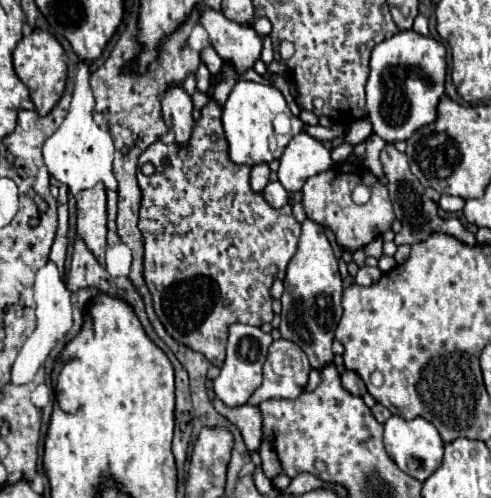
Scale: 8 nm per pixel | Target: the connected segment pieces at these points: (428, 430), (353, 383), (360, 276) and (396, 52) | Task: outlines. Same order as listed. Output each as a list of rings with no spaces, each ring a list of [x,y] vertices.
[[[390,416],[384,424],[384,446],[388,456],[398,464],[398,468],[420,482],[424,482],[442,464],[444,456],[444,442],[438,430],[424,418],[404,420],[400,416]]]
[[[344,370],[344,372],[342,372],[342,386],[344,386],[350,394],[354,394],[354,396],[366,394],[366,386],[364,386],[364,382],[360,380],[360,376],[358,376],[356,372]]]
[[[362,266],[362,268],[358,270],[358,274],[356,274],[354,280],[356,280],[356,284],[368,286],[368,284],[376,282],[380,276],[382,276],[382,272],[380,272],[378,268],[374,268],[374,266]]]
[[[408,30],[380,42],[372,50],[366,84],[366,106],[374,134],[386,142],[408,140],[418,128],[436,120],[436,106],[444,94],[444,78],[446,48],[434,38]]]

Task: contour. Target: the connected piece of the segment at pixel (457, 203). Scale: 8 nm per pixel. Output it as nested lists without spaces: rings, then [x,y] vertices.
[[[442,196],[440,202],[438,202],[438,206],[442,210],[454,214],[454,212],[460,212],[464,208],[464,200],[462,198],[456,198],[456,196]]]

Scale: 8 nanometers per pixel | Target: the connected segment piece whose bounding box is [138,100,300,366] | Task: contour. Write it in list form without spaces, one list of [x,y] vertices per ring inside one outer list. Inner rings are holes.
[[[210,100],[202,108],[200,120],[194,124],[192,152],[180,152],[176,144],[154,142],[138,160],[138,184],[142,190],[138,228],[144,238],[144,280],[152,294],[156,316],[176,342],[204,354],[214,366],[222,366],[224,362],[230,324],[242,322],[264,326],[272,322],[270,286],[278,274],[286,272],[300,238],[300,224],[294,220],[292,208],[286,204],[280,210],[274,210],[262,194],[252,192],[248,182],[250,168],[228,160],[228,144],[220,116],[220,106]],[[212,134],[218,134],[218,138],[212,140]],[[164,158],[170,160],[168,166],[162,164]],[[146,162],[156,168],[152,176],[142,174]],[[268,266],[276,266],[278,272],[268,276]]]

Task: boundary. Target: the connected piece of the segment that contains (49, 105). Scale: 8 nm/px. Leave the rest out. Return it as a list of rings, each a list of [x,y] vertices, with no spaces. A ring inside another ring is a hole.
[[[34,30],[30,36],[24,36],[14,50],[14,70],[18,78],[28,86],[30,98],[40,116],[46,116],[62,98],[66,86],[66,64],[68,56],[60,42],[46,30]]]

